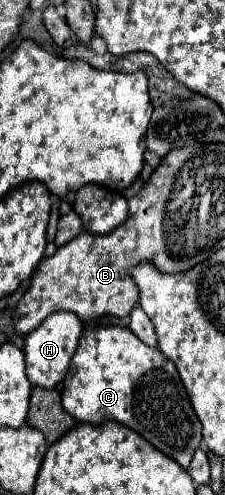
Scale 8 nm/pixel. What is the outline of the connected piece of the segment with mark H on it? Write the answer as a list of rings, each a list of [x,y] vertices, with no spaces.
[[[56,311],[56,315],[48,315],[32,335],[26,335],[26,345],[24,345],[24,359],[26,359],[26,375],[32,385],[52,389],[56,383],[60,383],[68,371],[70,357],[76,351],[80,333],[82,333],[82,321],[68,313],[68,311]]]

